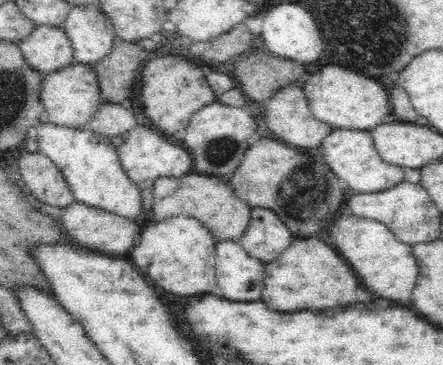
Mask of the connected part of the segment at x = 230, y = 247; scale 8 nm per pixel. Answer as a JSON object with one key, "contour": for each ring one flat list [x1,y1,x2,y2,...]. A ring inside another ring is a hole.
{"contour":[[239,241,216,243,216,280,221,298,262,300,264,271,264,262,249,257]]}

